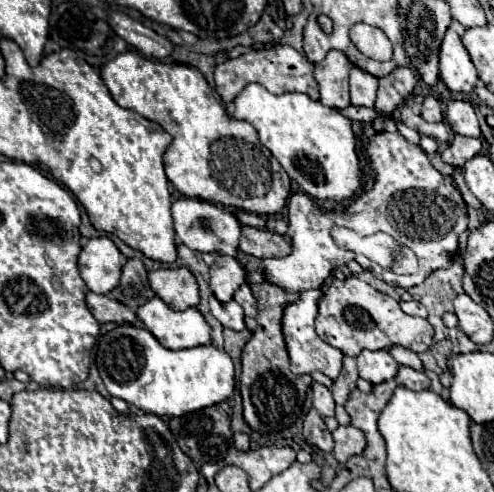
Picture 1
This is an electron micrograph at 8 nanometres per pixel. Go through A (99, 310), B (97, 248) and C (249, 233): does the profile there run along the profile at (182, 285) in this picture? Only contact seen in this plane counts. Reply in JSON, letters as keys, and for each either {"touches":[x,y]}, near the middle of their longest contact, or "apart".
{"A":"apart","B":"apart","C":"apart"}

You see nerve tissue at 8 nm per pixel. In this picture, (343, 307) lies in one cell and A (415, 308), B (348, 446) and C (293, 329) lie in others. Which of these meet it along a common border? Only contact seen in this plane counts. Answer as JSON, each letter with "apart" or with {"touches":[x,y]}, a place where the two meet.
{"A":{"touches":[408,313]},"B":"apart","C":{"touches":[318,334]}}

